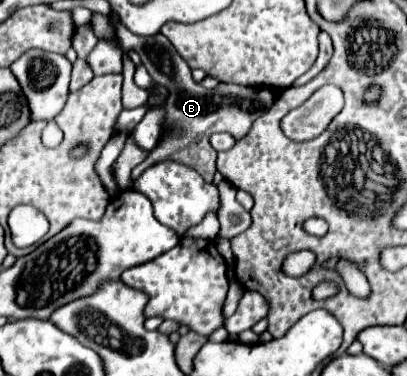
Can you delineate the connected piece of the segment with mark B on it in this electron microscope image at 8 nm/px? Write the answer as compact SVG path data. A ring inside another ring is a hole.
M114 17L114 27L118 29L118 37L122 39L124 51L130 51L130 49L136 51L140 55L146 71L150 73L150 77L158 85L164 85L168 89L166 121L170 125L174 125L174 127L178 125L182 129L182 133L176 133L174 137L162 139L158 143L158 147L150 151L146 161L142 161L132 171L132 179L138 179L138 175L142 175L148 167L170 159L170 161L192 167L194 171L198 171L204 177L204 181L212 183L214 173L216 173L216 151L208 143L208 137L212 133L230 133L236 141L242 139L250 131L252 123L260 115L264 115L264 111L268 111L268 107L272 107L278 91L274 91L272 87L244 87L244 85L236 85L236 83L218 83L216 89L208 91L192 79L188 63L184 63L184 59L180 59L178 51L172 47L172 43L168 43L168 39L164 39L162 33L156 33L150 37L134 35L116 17Z

